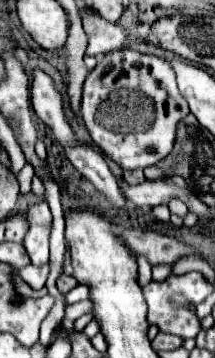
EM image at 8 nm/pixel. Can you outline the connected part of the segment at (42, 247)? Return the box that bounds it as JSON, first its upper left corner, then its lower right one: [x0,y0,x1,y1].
[23,201,52,263]

